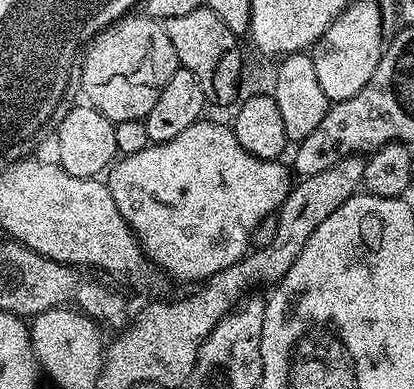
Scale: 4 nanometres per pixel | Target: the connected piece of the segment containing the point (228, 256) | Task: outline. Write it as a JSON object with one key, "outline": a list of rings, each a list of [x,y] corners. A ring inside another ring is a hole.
{"outline":[[[202,119],[191,127],[187,127],[187,131],[181,132],[180,135],[175,135],[175,139],[150,143],[143,151],[122,156],[108,170],[107,184],[111,191],[111,199],[115,199],[115,207],[119,207],[119,215],[123,215],[126,223],[133,228],[133,234],[137,236],[137,241],[140,243],[145,256],[161,270],[162,274],[169,276],[170,273],[177,281],[204,283],[219,271],[234,265],[246,253],[250,252],[255,227],[259,227],[259,223],[263,219],[274,216],[277,210],[281,208],[283,202],[285,202],[285,196],[289,194],[291,188],[291,180],[289,181],[291,169],[288,164],[281,164],[280,160],[264,161],[247,151],[243,151],[243,147],[239,147],[239,139],[235,139],[232,128],[228,124],[220,125],[217,121]]]}

